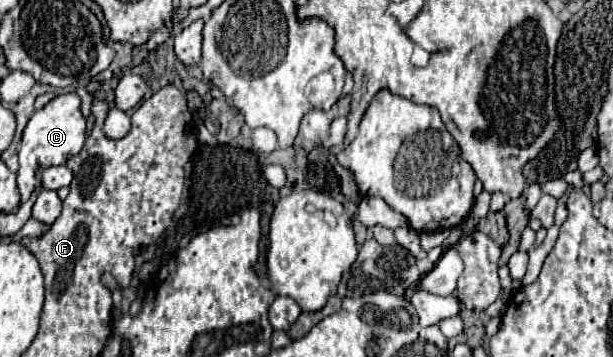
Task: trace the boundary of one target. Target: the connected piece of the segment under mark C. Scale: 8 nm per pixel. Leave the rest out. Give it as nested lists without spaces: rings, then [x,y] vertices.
[[[59,94],[45,108],[37,110],[27,122],[19,148],[19,170],[17,170],[17,186],[23,202],[27,202],[35,190],[41,190],[41,182],[39,182],[41,170],[53,164],[65,164],[71,156],[81,152],[87,128],[79,106],[81,100],[77,94]]]

